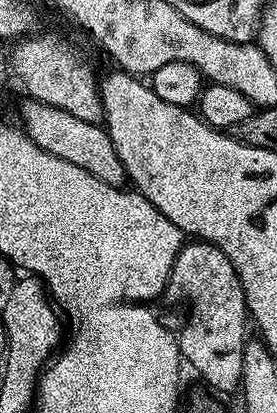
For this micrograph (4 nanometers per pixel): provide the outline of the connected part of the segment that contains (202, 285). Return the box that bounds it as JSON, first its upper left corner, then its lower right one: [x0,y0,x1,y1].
[169,241,247,386]

